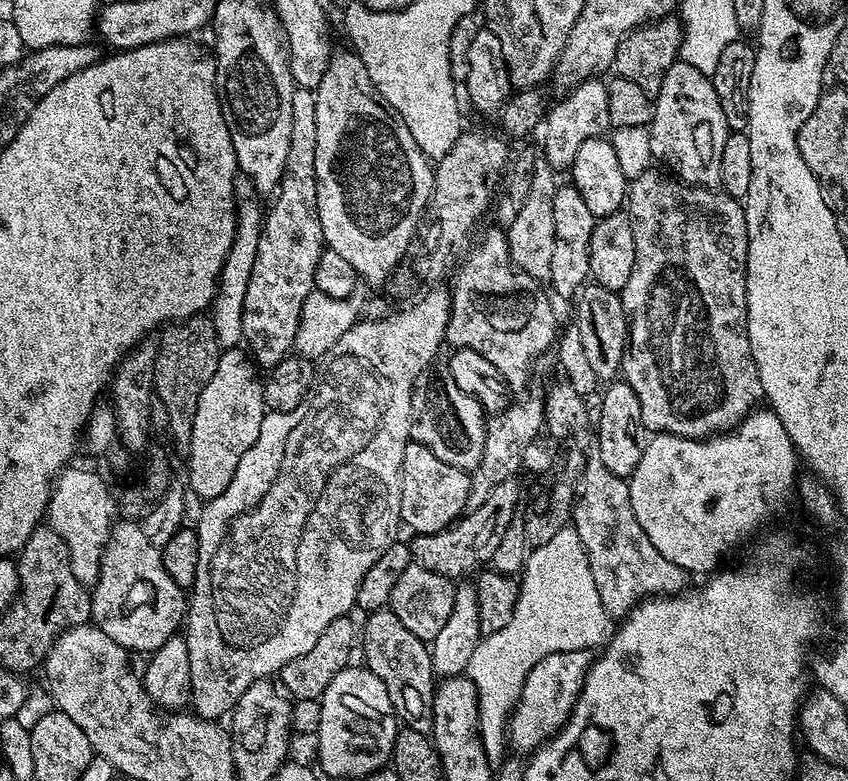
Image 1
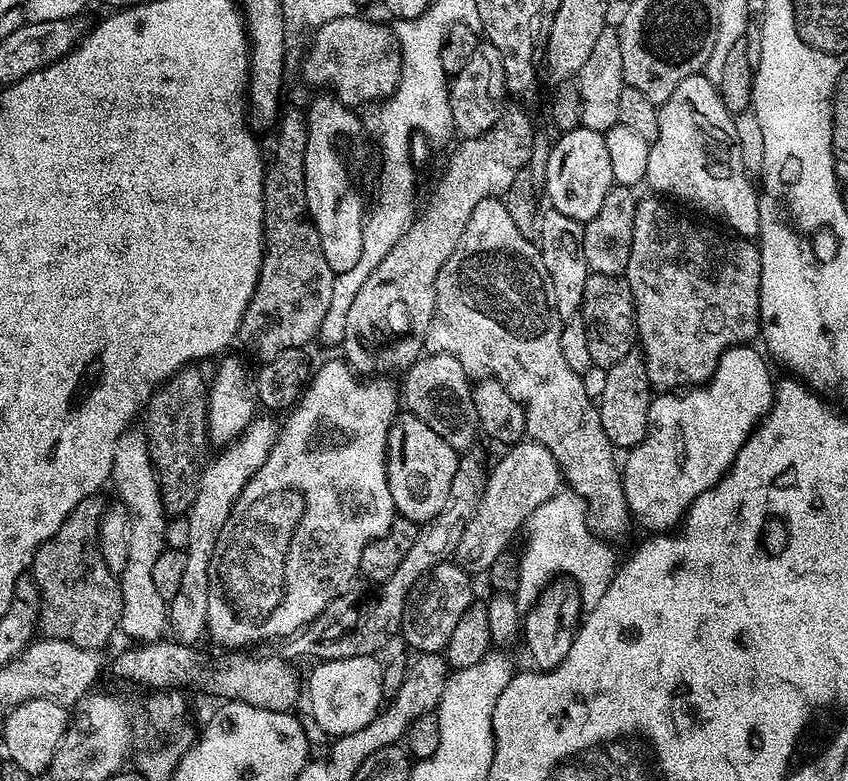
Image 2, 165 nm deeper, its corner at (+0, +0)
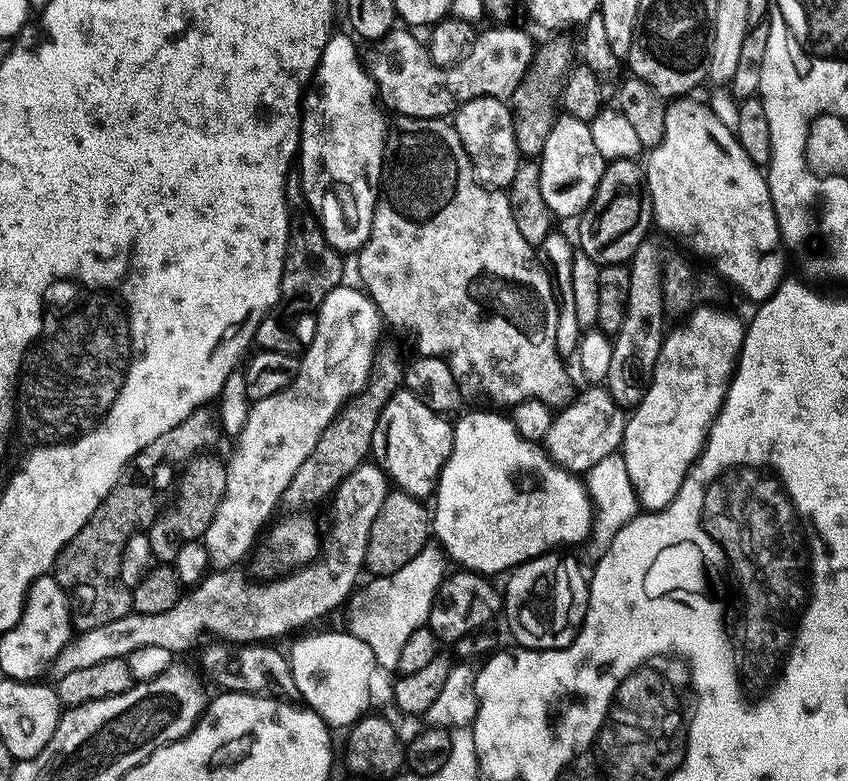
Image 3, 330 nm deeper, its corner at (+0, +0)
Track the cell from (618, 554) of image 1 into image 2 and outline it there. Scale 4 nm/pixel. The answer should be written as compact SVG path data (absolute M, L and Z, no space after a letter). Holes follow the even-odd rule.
M493 198L478 202L478 206L474 206L474 210L470 214L470 222L466 226L466 230L462 234L454 254L450 254L446 266L442 266L442 270L436 279L436 309L434 310L432 325L428 331L427 343L429 345L432 344L431 351L433 353L444 352L450 358L458 358L458 362L463 366L469 377L484 378L490 373L491 379L497 380L519 404L524 405L524 430L527 439L535 440L537 444L546 446L546 450L550 450L550 454L554 454L554 458L560 467L563 483L571 491L579 494L585 502L588 527L601 540L616 542L619 536L627 534L628 524L631 525L633 523L632 514L628 511L628 503L624 493L622 468L618 460L616 464L617 453L614 451L612 443L606 438L606 430L602 430L602 418L600 417L597 401L591 398L589 394L586 394L583 385L583 375L570 370L570 365L566 363L566 358L562 354L562 346L560 345L560 326L562 321L558 310L554 306L554 282L550 282L550 274L546 270L546 262L542 262L542 254L539 247L533 241L531 244L530 241L532 240L527 235L518 230L517 226L514 226L513 219L510 218L503 199Z

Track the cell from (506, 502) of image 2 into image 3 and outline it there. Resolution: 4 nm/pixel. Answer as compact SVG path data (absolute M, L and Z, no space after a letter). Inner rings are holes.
M588 386L552 417L550 430L546 430L542 447L559 468L573 474L586 474L602 458L613 455L624 443L625 409L614 402L607 387Z

